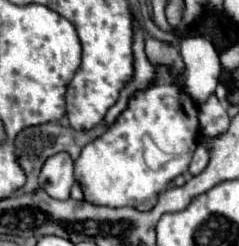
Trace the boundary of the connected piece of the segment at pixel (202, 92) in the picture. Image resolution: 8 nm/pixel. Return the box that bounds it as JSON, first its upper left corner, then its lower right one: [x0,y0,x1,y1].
[180,36,220,104]

